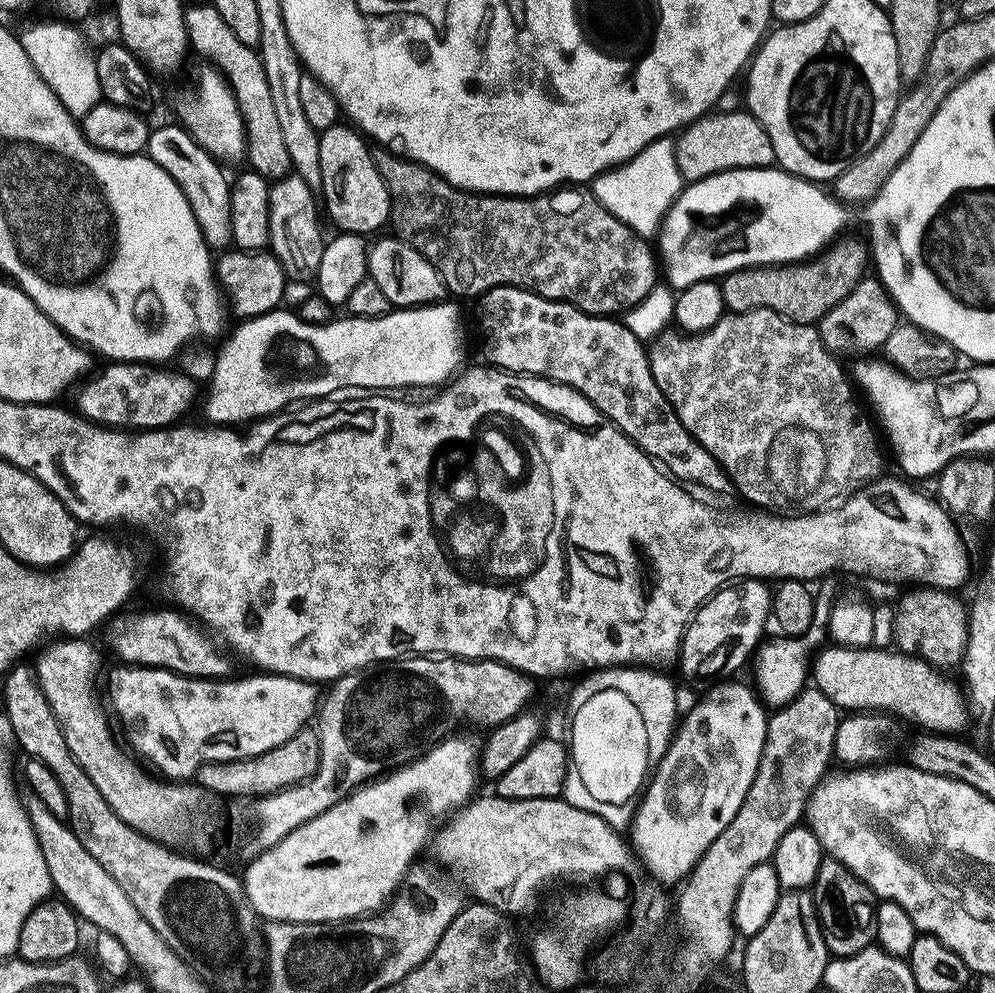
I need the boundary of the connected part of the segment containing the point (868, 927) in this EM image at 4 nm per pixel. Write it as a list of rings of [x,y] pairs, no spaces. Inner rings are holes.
[[[825,858],[818,870],[814,897],[821,932],[833,957],[862,954],[862,950],[877,943],[877,898],[870,890],[870,886],[866,886],[866,882],[862,882],[862,878],[854,875],[849,868],[842,866],[842,862]]]

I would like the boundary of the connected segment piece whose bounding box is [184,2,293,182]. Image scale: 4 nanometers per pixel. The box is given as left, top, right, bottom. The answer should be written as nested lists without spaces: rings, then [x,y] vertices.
[[[204,2],[197,8],[189,7],[184,13],[188,43],[193,53],[204,59],[215,68],[232,88],[234,98],[238,102],[238,110],[244,119],[248,135],[247,163],[252,163],[251,171],[269,182],[281,181],[293,171],[290,153],[286,151],[286,142],[280,129],[278,113],[274,107],[274,98],[270,94],[270,82],[266,82],[266,70],[260,60],[260,53],[246,46],[226,26],[225,19],[211,3]]]

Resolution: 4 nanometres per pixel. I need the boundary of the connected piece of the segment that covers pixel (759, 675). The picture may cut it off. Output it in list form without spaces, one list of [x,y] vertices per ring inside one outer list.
[[[826,592],[816,596],[815,620],[806,636],[781,637],[776,642],[765,641],[757,651],[754,666],[756,664],[756,684],[761,701],[772,710],[785,708],[790,702],[797,699],[800,693],[805,691],[810,676],[810,661],[812,655],[823,649],[829,641],[828,626],[830,614],[836,605],[836,597]]]

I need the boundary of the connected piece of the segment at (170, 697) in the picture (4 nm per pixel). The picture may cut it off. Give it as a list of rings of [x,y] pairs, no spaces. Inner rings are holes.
[[[118,666],[117,669],[111,674],[108,680],[108,701],[109,707],[111,711],[117,714],[120,721],[123,722],[124,725],[128,726],[126,730],[126,734],[128,736],[128,740],[131,746],[134,748],[135,752],[142,758],[144,758],[148,763],[152,764],[156,769],[154,769],[163,779],[166,779],[170,782],[192,782],[197,779],[199,772],[202,770],[202,766],[206,766],[207,764],[225,764],[226,762],[238,762],[239,760],[249,760],[250,758],[258,758],[262,754],[270,754],[270,750],[278,750],[278,746],[286,746],[286,742],[290,742],[293,738],[295,738],[298,733],[305,731],[309,727],[308,724],[317,719],[318,709],[322,703],[322,692],[317,685],[307,681],[307,680],[295,680],[294,678],[290,678],[289,676],[274,676],[271,674],[256,674],[260,676],[248,676],[245,680],[234,680],[235,678],[227,678],[227,679],[215,679],[215,680],[204,680],[204,679],[191,679],[186,676],[176,675],[170,671],[162,671],[160,668],[137,668],[135,666]]]

